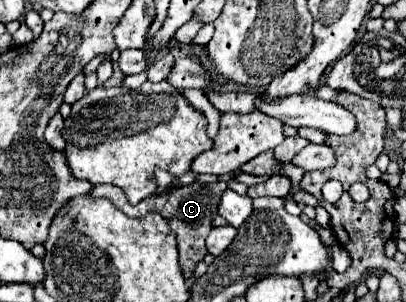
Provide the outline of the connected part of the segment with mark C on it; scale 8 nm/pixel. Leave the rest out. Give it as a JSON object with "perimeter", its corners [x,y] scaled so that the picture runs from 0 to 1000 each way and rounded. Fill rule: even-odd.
{"perimeter":[[[475,603],[461,616],[436,616],[411,642],[397,649],[367,649],[357,669],[342,669],[337,682],[318,675],[318,662],[308,662],[308,709],[333,722],[333,715],[357,715],[362,702],[392,702],[416,755],[436,775],[436,821],[441,821],[441,874],[451,894],[456,921],[470,921],[480,901],[480,881],[490,861],[505,854],[510,821],[505,821],[505,788],[515,781],[520,755],[525,755],[525,715],[534,715],[534,675],[544,662],[544,636],[559,629],[559,603],[530,603],[530,609],[495,609],[495,603]]]}

